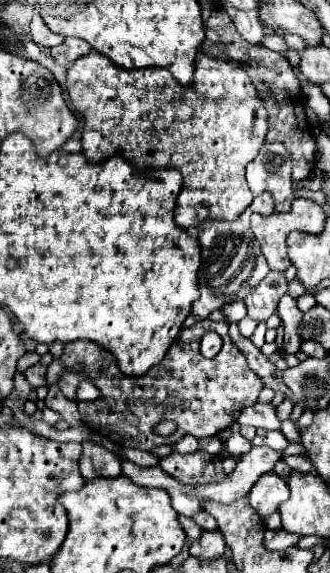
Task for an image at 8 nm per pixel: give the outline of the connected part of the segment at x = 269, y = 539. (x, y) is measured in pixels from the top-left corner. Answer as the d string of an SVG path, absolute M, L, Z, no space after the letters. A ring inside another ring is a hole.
M265 530L263 532L263 542L267 546L267 550L287 550L291 546L295 546L299 542L301 536L297 534L289 534L285 530L279 530L279 532L271 532L271 530Z

